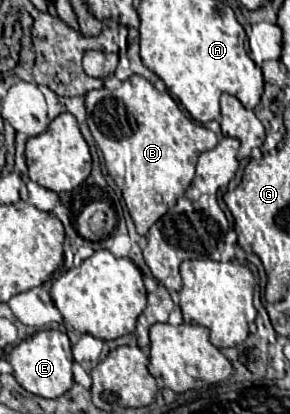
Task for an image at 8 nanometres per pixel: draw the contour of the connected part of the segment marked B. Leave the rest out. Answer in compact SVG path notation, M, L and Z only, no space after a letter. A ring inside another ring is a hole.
M130 75L114 91L106 87L88 91L86 111L92 137L104 153L110 177L122 191L136 231L146 235L192 183L198 155L212 149L218 137L188 119L168 93L160 93L140 75Z

